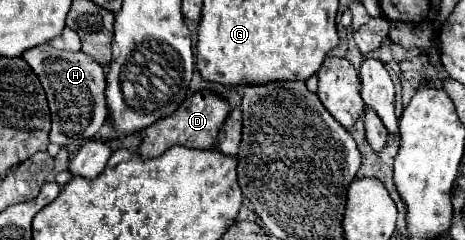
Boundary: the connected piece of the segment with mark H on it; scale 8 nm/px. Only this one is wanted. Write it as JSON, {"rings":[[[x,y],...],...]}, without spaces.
{"rings":[[[48,43],[24,51],[22,59],[36,71],[46,91],[46,99],[52,115],[50,141],[64,147],[94,137],[108,117],[108,107],[104,101],[104,91],[106,91],[104,69],[82,51],[76,53],[60,51]]]}

